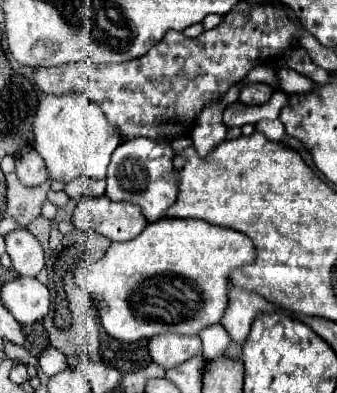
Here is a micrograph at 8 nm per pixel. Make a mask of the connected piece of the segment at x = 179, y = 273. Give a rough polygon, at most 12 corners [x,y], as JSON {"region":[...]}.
{"region":[[162,218],[74,280],[136,342],[220,322],[250,238]]}

